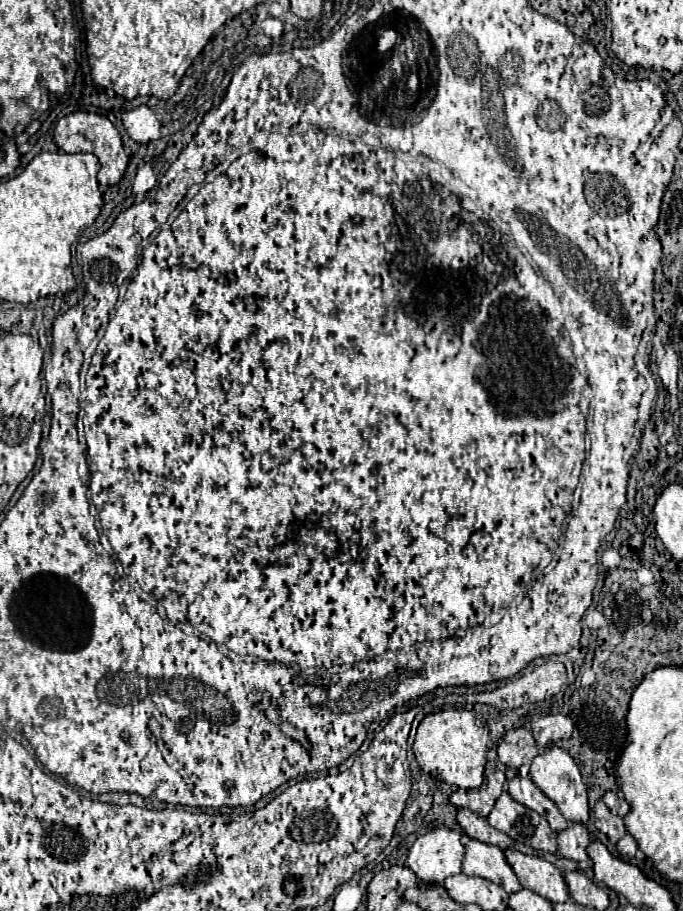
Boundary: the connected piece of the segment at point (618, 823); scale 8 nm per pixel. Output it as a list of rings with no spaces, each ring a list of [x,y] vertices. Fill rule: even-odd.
[[[601,799],[595,803],[593,811],[597,817],[595,827],[605,834],[611,843],[616,844],[626,834],[623,819],[613,815]]]

